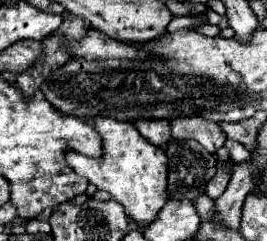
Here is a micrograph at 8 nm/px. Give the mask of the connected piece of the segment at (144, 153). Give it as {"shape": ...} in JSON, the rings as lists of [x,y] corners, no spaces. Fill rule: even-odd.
{"shape":[[[94,117],[92,127],[102,137],[102,155],[98,159],[90,159],[86,155],[78,155],[78,151],[66,151],[68,165],[98,189],[104,189],[112,195],[114,201],[124,205],[126,213],[140,221],[150,223],[158,215],[158,211],[166,205],[166,177],[168,177],[168,159],[160,147],[146,143],[138,129],[132,123],[122,123],[110,117]]]}

